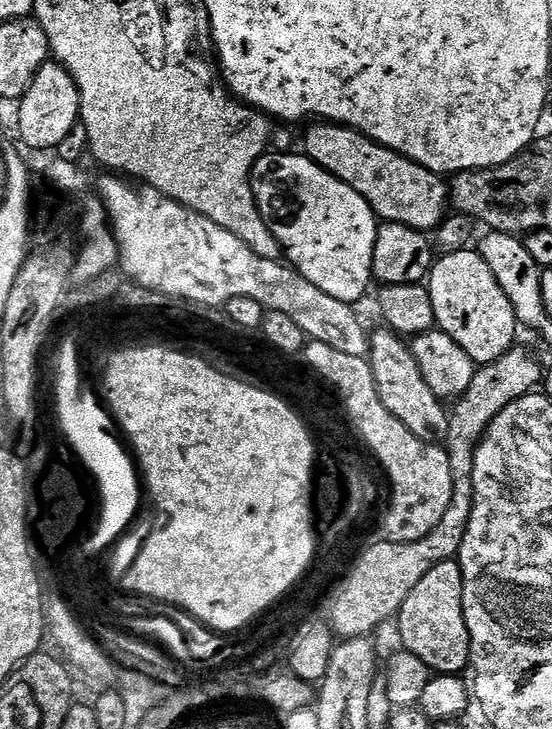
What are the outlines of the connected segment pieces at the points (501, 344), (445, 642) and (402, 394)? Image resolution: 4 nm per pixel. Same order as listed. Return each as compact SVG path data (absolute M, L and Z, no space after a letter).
M479 251L441 255L426 277L426 287L433 304L435 327L457 343L477 366L502 358L517 343L518 321L512 304L480 259Z
M455 559L444 561L410 590L398 613L403 651L414 654L433 673L460 674L469 667L470 638L464 621L463 589L459 563Z
M381 331L371 333L366 359L369 367L372 368L382 406L398 422L402 422L402 426L406 426L406 430L410 430L414 438L427 444L439 445L448 434L448 412L445 405L426 386L422 378L422 370L418 370L418 364L414 362L411 349L405 341L393 331Z

